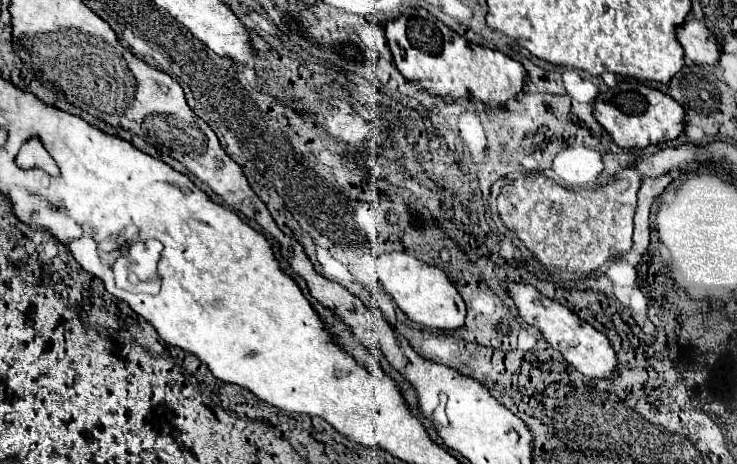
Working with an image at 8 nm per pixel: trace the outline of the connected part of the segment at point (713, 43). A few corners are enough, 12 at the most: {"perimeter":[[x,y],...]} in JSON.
{"perimeter":[[697,19],[677,29],[685,55],[699,65],[715,65],[721,45]]}

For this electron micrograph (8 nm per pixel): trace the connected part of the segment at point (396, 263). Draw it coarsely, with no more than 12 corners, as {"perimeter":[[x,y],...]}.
{"perimeter":[[407,253],[377,257],[399,309],[431,329],[459,329],[465,301],[447,275]]}

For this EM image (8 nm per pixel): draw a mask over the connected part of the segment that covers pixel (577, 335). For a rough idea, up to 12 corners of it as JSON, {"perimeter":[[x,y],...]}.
{"perimeter":[[505,283],[521,317],[579,373],[617,379],[609,339],[533,285]]}

